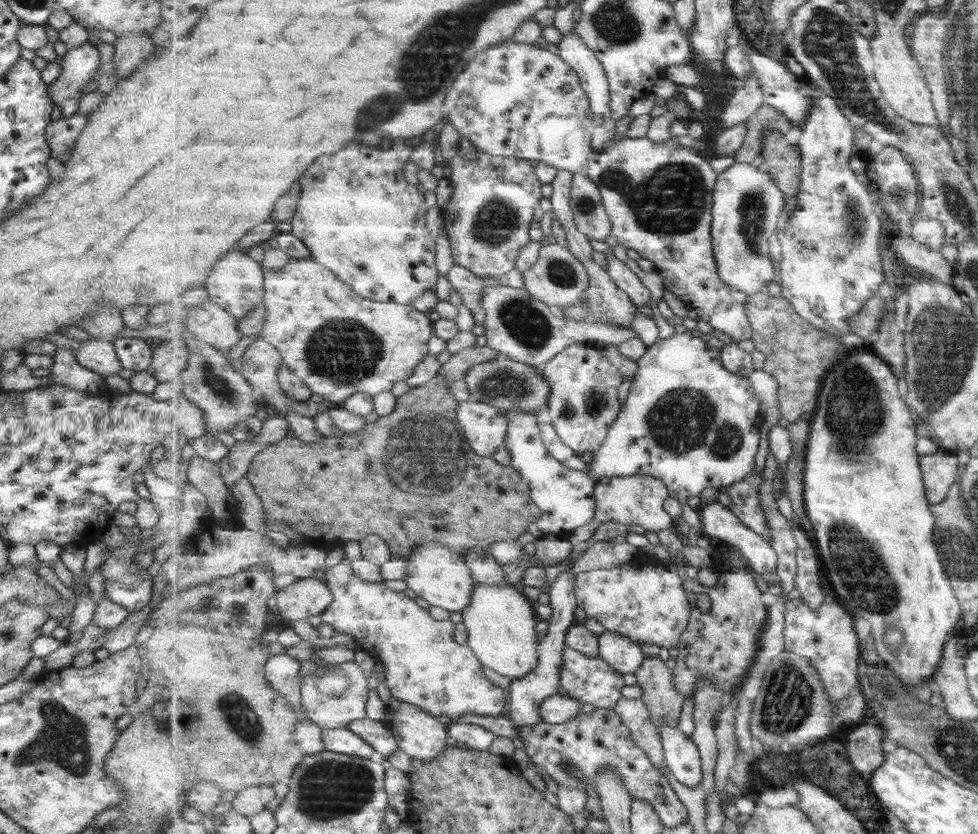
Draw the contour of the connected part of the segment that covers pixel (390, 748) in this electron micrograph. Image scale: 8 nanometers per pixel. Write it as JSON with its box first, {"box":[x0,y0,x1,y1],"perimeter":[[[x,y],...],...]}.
{"box":[347,717,400,760],"perimeter":[[[369,717],[354,720],[347,725],[355,734],[366,740],[377,752],[380,752],[387,760],[390,754],[400,749],[396,735],[385,726],[384,721],[378,721]]]}

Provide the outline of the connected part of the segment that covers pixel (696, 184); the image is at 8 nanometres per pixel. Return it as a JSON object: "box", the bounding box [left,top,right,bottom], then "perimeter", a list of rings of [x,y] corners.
{"box":[586,137,753,343],"perimeter":[[[625,137],[609,144],[601,153],[595,152],[586,165],[588,177],[597,183],[606,211],[612,220],[612,239],[625,248],[632,248],[641,257],[656,264],[665,290],[681,297],[713,329],[729,335],[736,343],[753,337],[753,327],[746,313],[748,294],[730,287],[720,275],[712,243],[712,208],[714,190],[720,174],[713,171],[695,149],[674,140],[657,144],[650,138]]]}

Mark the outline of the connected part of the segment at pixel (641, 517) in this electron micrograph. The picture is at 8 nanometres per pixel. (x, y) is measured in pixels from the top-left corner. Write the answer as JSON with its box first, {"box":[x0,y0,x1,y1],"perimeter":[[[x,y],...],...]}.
{"box":[569,474,675,553],"perimeter":[[[639,474],[630,476],[615,476],[606,481],[596,483],[596,517],[587,525],[576,529],[569,538],[574,551],[583,553],[587,549],[590,538],[597,532],[601,524],[615,520],[627,524],[637,530],[657,531],[666,528],[675,529],[675,521],[664,509],[664,502],[669,498],[667,485],[652,475]]]}

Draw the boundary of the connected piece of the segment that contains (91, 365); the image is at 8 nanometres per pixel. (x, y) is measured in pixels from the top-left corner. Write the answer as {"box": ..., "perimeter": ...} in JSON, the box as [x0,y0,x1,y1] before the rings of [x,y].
{"box":[73,338,121,378],"perimeter":[[[78,338],[78,345],[73,354],[79,366],[101,376],[101,378],[115,375],[121,370],[114,347],[105,340]]]}

